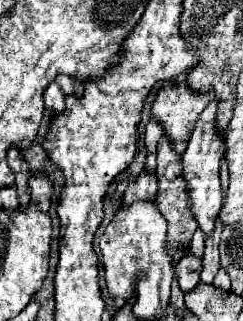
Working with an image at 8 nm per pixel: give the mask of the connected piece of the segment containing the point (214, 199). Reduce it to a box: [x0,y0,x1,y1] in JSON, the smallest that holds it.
[182,99,226,235]

